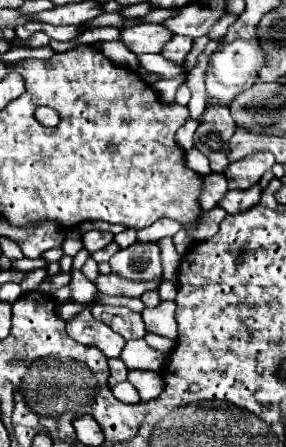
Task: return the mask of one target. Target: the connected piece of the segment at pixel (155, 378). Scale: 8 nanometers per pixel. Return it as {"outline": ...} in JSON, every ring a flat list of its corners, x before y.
{"outline":[[130,372,128,382,134,384,134,388,138,390,142,402,158,398,162,388,164,388,160,372]]}

